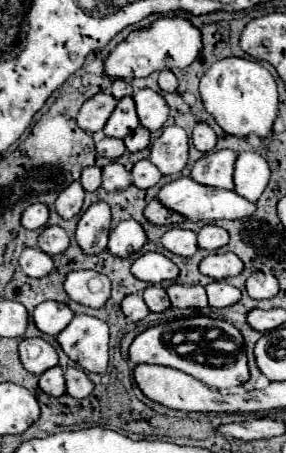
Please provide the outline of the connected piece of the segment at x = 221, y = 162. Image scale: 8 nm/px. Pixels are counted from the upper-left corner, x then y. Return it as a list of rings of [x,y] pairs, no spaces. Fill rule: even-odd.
[[[230,149],[212,151],[194,163],[190,177],[200,185],[232,189],[234,187],[232,183],[234,161],[236,161],[236,153]]]

